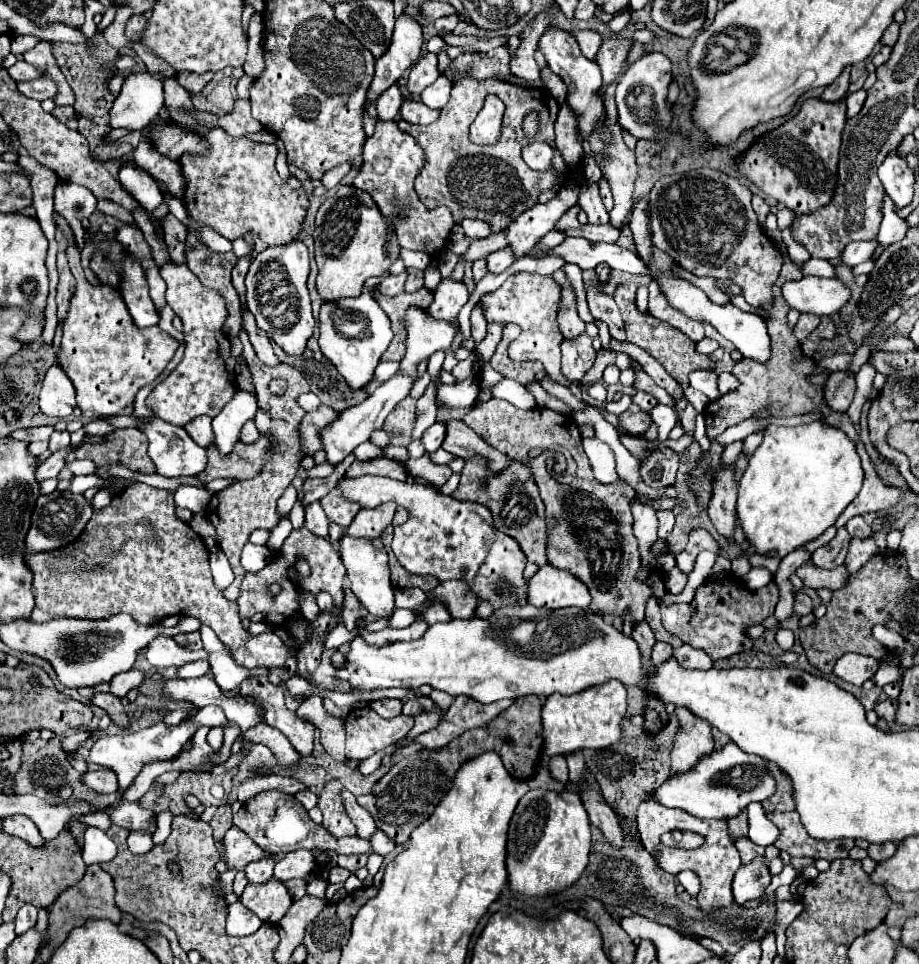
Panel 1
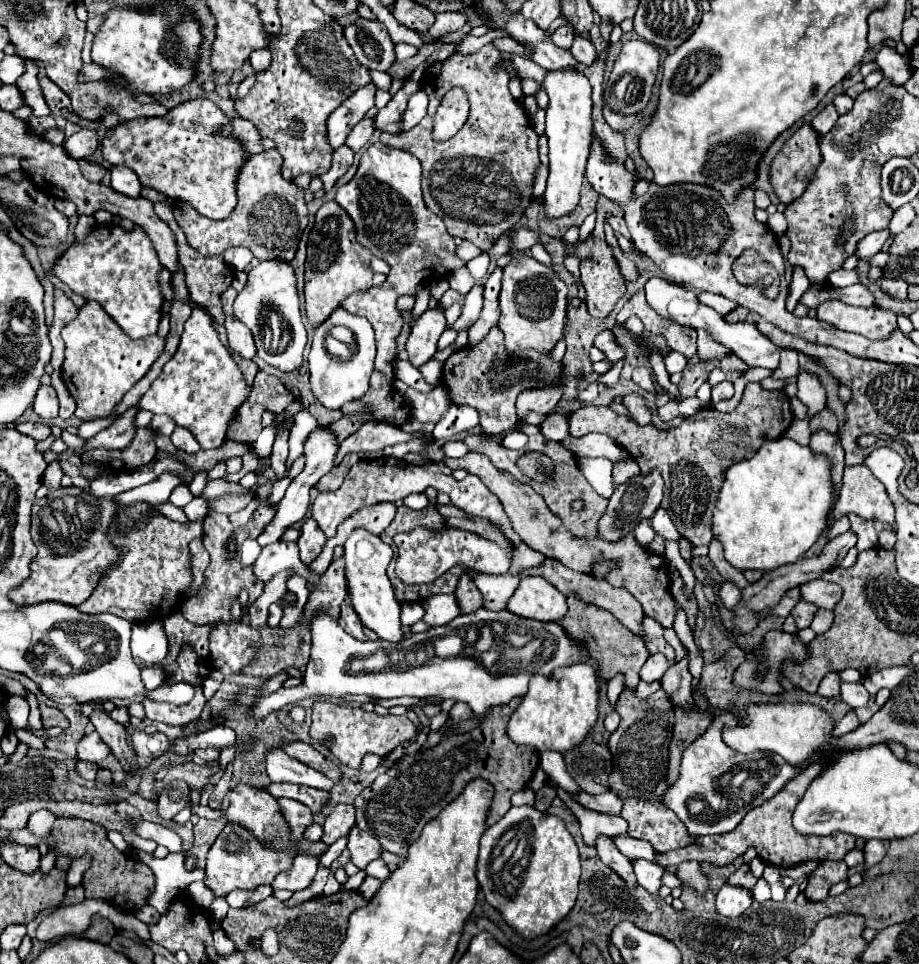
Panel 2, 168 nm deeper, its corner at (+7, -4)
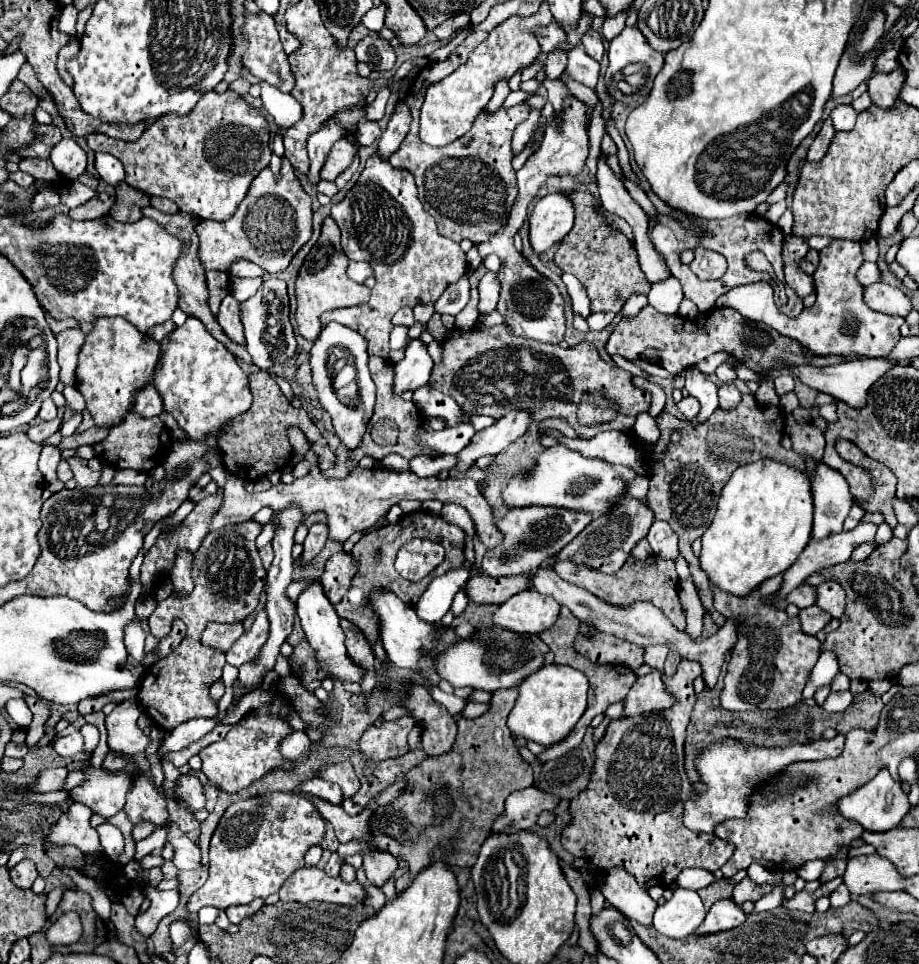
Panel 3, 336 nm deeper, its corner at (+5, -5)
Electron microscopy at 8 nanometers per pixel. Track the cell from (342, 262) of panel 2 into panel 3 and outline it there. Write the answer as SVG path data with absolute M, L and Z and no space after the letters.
M327 218L323 222L321 236L319 236L317 244L311 248L311 252L307 254L307 258L305 258L305 262L303 262L301 270L299 270L297 282L295 282L295 298L297 298L295 320L297 320L297 330L309 342L315 342L319 332L321 332L319 316L323 312L333 310L333 308L349 308L349 306L365 304L369 300L369 294L371 294L371 290L367 286L357 284L357 282L347 278L345 270L347 270L349 258L343 254L339 238L341 238L341 234L339 234L337 224L333 222L333 218Z

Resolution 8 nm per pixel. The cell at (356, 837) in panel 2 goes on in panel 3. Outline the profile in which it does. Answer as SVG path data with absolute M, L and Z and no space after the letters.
M369 852L363 854L363 868L367 872L367 880L381 888L387 880L393 878L395 870L397 870L397 858L393 858L387 852Z

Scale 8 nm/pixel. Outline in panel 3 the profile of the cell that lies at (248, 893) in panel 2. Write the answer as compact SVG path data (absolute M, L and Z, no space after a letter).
M255 898L255 900L253 900L253 902L249 902L249 904L227 908L227 910L225 910L225 914L227 914L227 918L229 918L229 922L231 922L231 924L239 924L243 918L247 918L247 916L255 914L261 906L263 906L263 898Z

